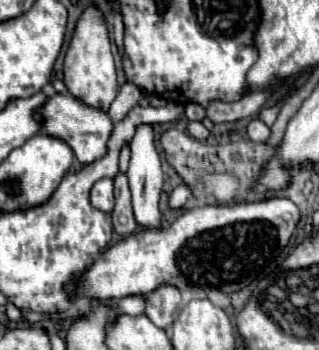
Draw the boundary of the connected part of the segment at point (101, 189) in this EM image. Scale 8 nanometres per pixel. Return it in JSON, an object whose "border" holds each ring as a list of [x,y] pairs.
{"border":[[[100,179],[94,187],[92,187],[92,193],[90,193],[90,201],[96,209],[100,211],[106,211],[110,213],[114,209],[114,183],[112,179]]]}

